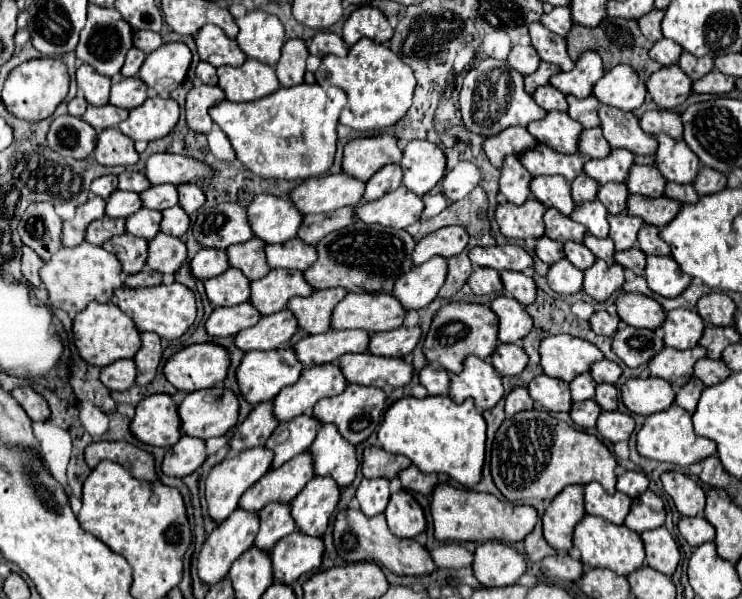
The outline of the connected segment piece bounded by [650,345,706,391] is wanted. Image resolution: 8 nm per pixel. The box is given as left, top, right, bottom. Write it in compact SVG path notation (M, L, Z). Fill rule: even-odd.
M696 345L688 351L678 351L672 347L664 347L652 361L650 361L650 375L666 379L676 391L682 389L690 377L694 363L706 357L706 349Z

